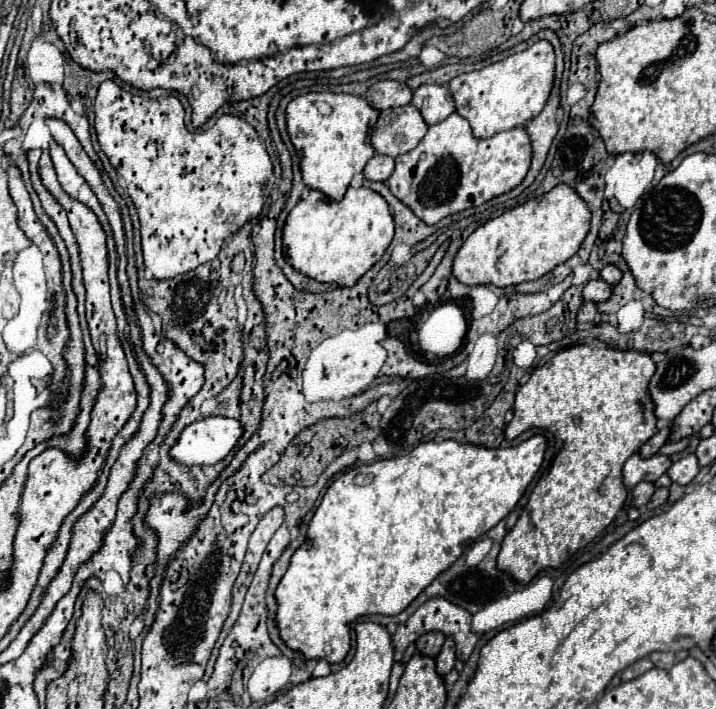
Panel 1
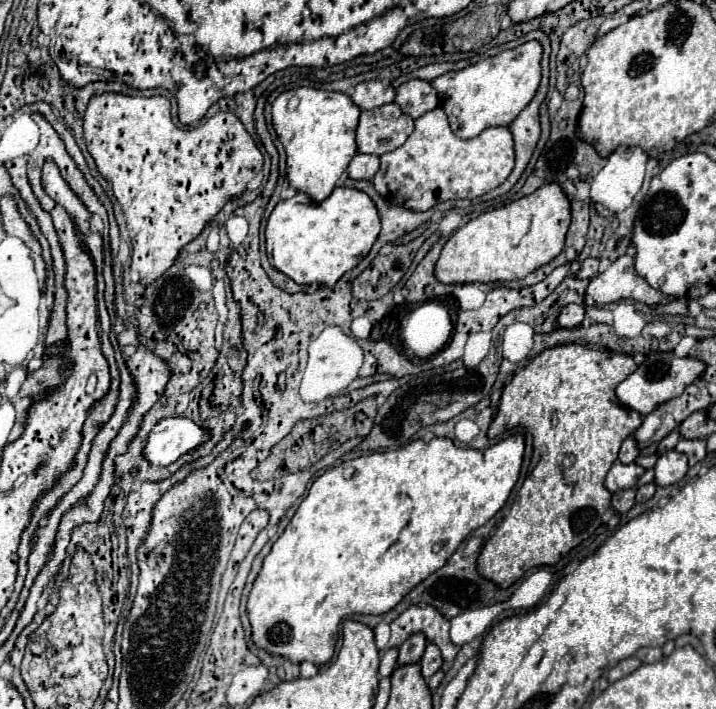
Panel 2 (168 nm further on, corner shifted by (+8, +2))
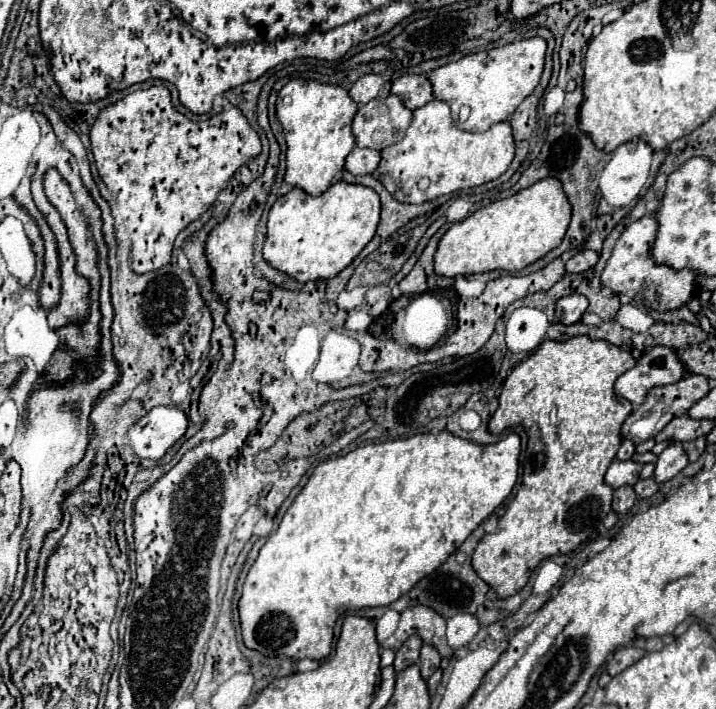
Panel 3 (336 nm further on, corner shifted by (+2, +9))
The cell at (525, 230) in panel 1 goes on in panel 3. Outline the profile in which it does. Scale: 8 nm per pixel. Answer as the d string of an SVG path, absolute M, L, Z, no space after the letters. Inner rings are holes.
M546 177L516 195L494 201L492 205L468 215L464 221L450 225L434 253L434 271L442 277L456 277L496 269L524 269L560 245L570 223L570 211L560 181Z

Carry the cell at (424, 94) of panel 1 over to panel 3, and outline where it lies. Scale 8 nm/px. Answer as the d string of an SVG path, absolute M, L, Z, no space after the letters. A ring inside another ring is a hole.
M402 75L392 83L390 93L398 95L408 109L422 107L434 99L432 85L426 75Z

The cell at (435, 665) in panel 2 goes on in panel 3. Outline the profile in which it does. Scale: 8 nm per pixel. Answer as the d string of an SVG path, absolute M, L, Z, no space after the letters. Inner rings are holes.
M422 645L418 667L420 667L420 673L424 679L428 679L440 667L440 655L432 645Z

